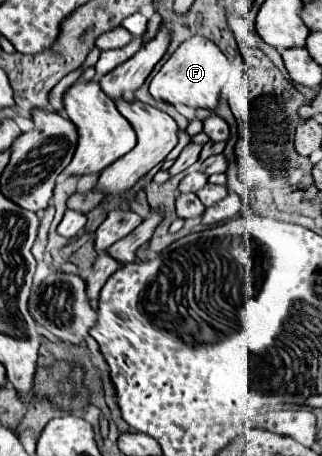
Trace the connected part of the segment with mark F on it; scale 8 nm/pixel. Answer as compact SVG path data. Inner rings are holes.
M193 36L185 40L181 48L177 48L177 52L163 64L159 74L155 74L149 92L155 100L163 100L167 104L185 104L193 108L215 110L221 86L225 84L227 70L229 70L229 60L225 58L225 54L211 40Z

